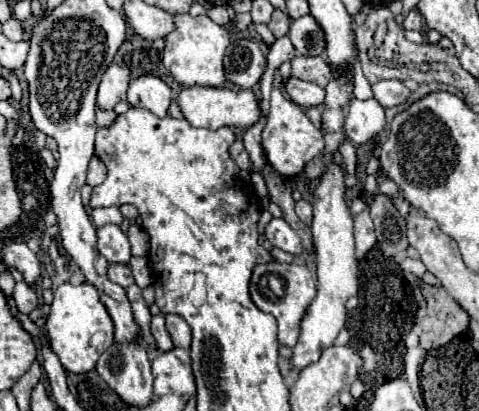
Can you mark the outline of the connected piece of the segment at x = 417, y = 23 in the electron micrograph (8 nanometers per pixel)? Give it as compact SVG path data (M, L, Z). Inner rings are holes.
M412 9L406 19L404 19L404 29L414 29L414 31L422 31L424 23L422 23L422 13L418 9Z

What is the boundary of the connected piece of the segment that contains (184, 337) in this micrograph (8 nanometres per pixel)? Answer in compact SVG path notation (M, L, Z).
M166 315L166 329L174 341L174 347L190 349L190 325L180 315Z

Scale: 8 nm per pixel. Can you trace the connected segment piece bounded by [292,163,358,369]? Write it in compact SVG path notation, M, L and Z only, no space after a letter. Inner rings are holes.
M328 163L326 173L320 179L320 185L314 191L314 221L312 221L312 237L316 249L316 265L318 265L318 295L310 303L304 319L302 331L296 347L292 349L292 365L304 369L306 365L320 359L322 349L330 347L344 327L346 321L346 301L358 293L358 263L354 257L354 235L352 235L352 215L344 197L344 177L338 165Z

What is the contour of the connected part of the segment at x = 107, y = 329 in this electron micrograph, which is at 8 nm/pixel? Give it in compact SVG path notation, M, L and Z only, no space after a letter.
M62 283L50 305L50 317L46 321L46 333L52 351L60 357L62 365L70 373L88 373L96 367L98 357L114 343L114 323L100 301L98 289L90 283L78 287Z

